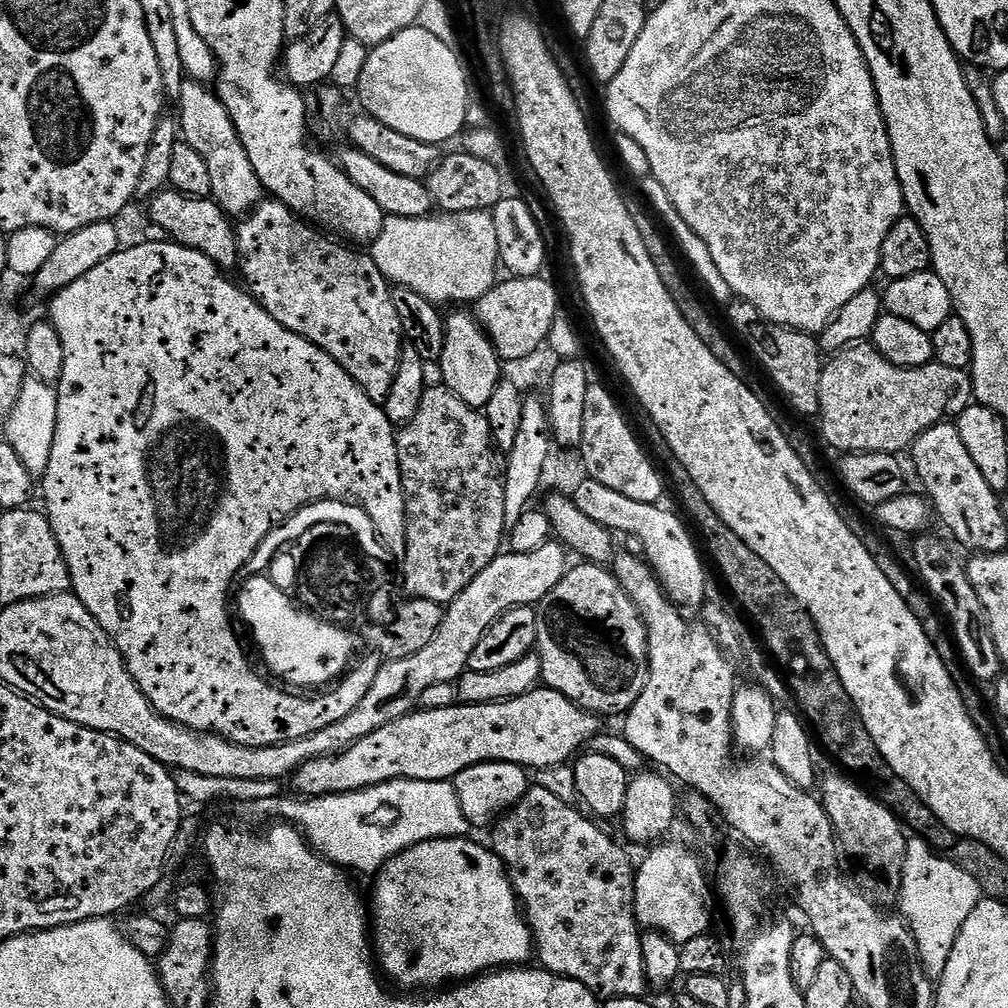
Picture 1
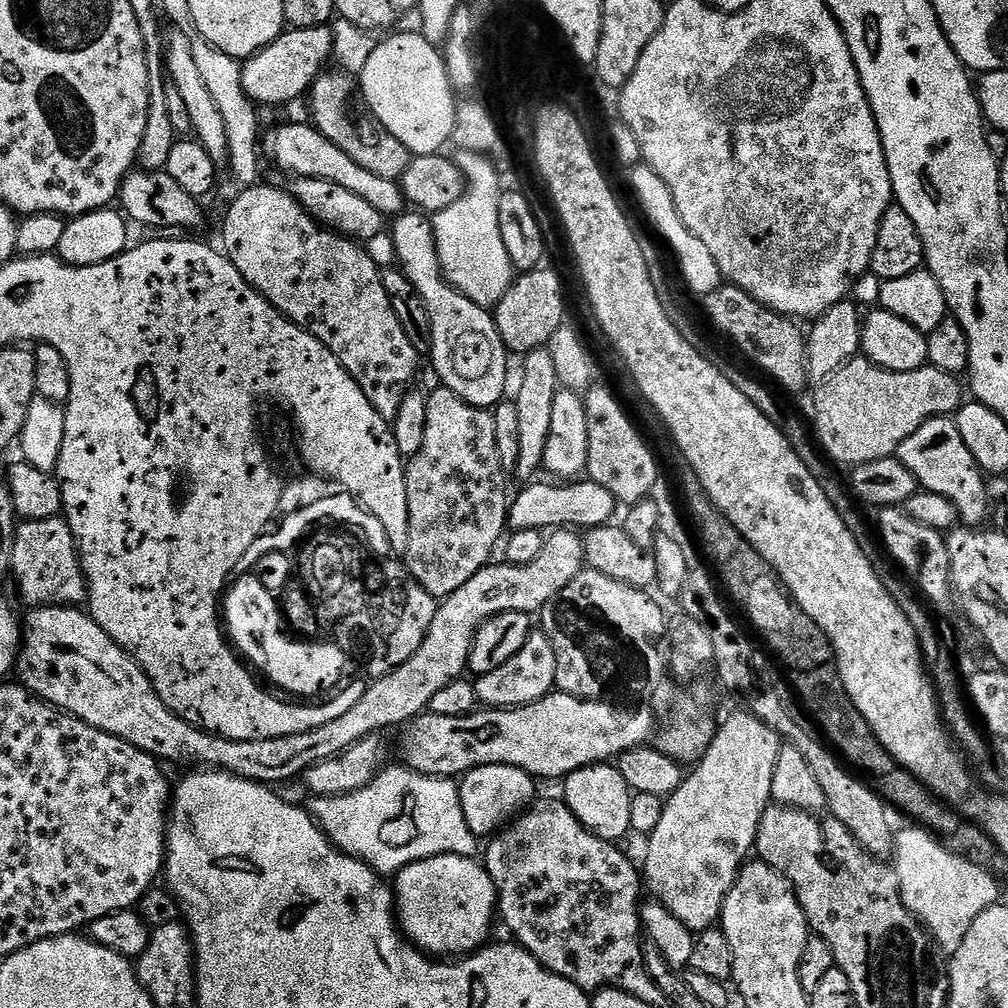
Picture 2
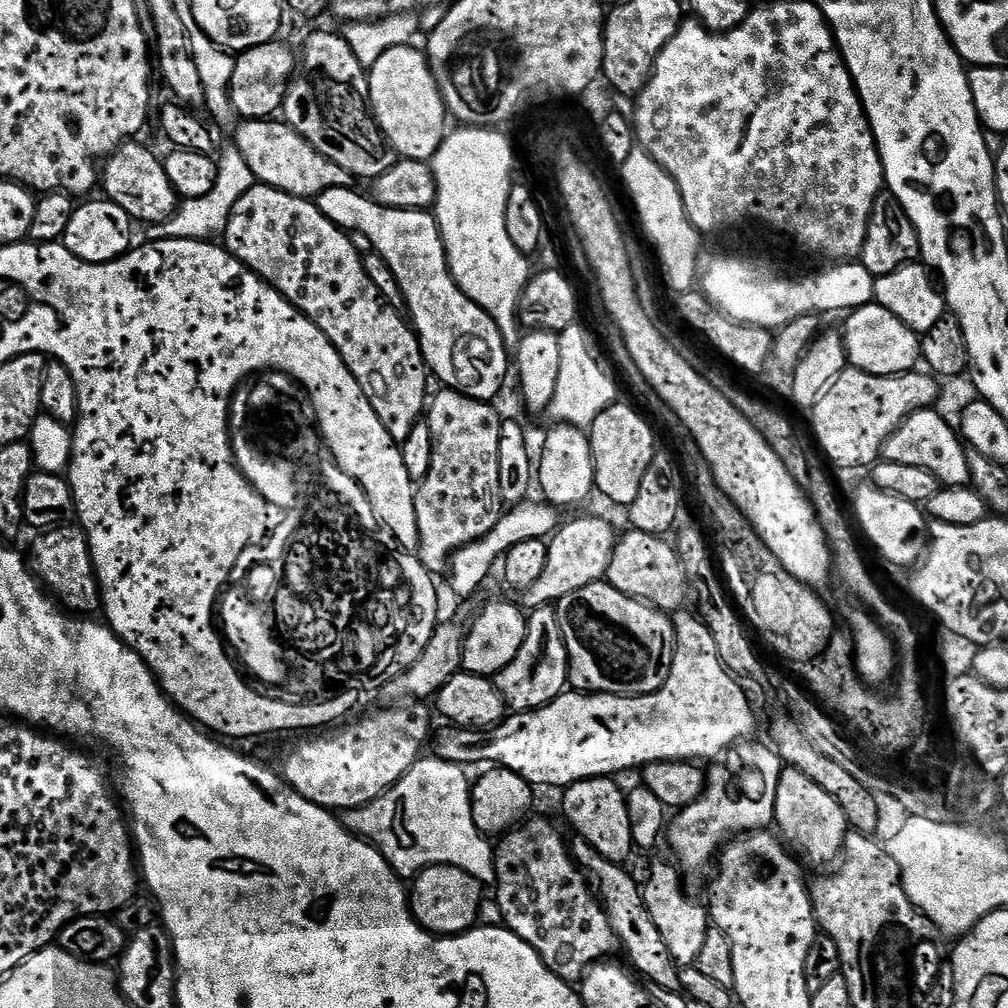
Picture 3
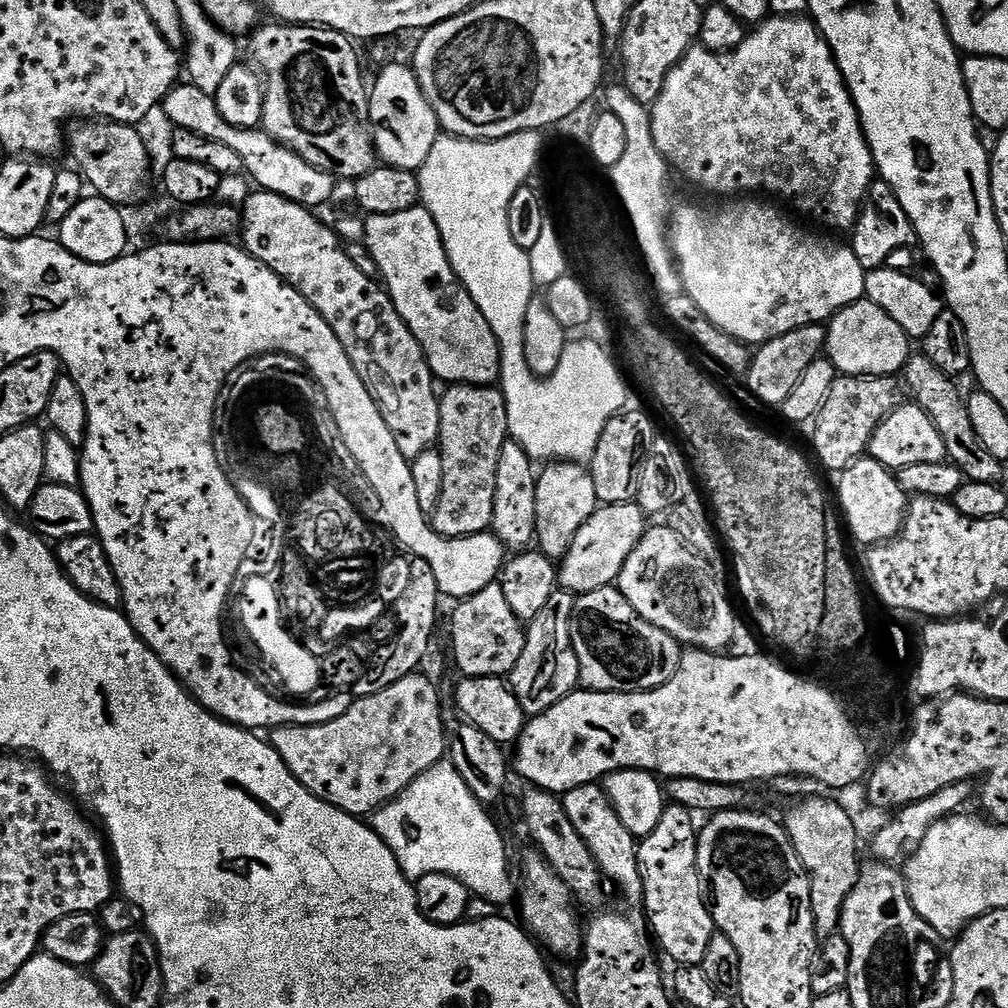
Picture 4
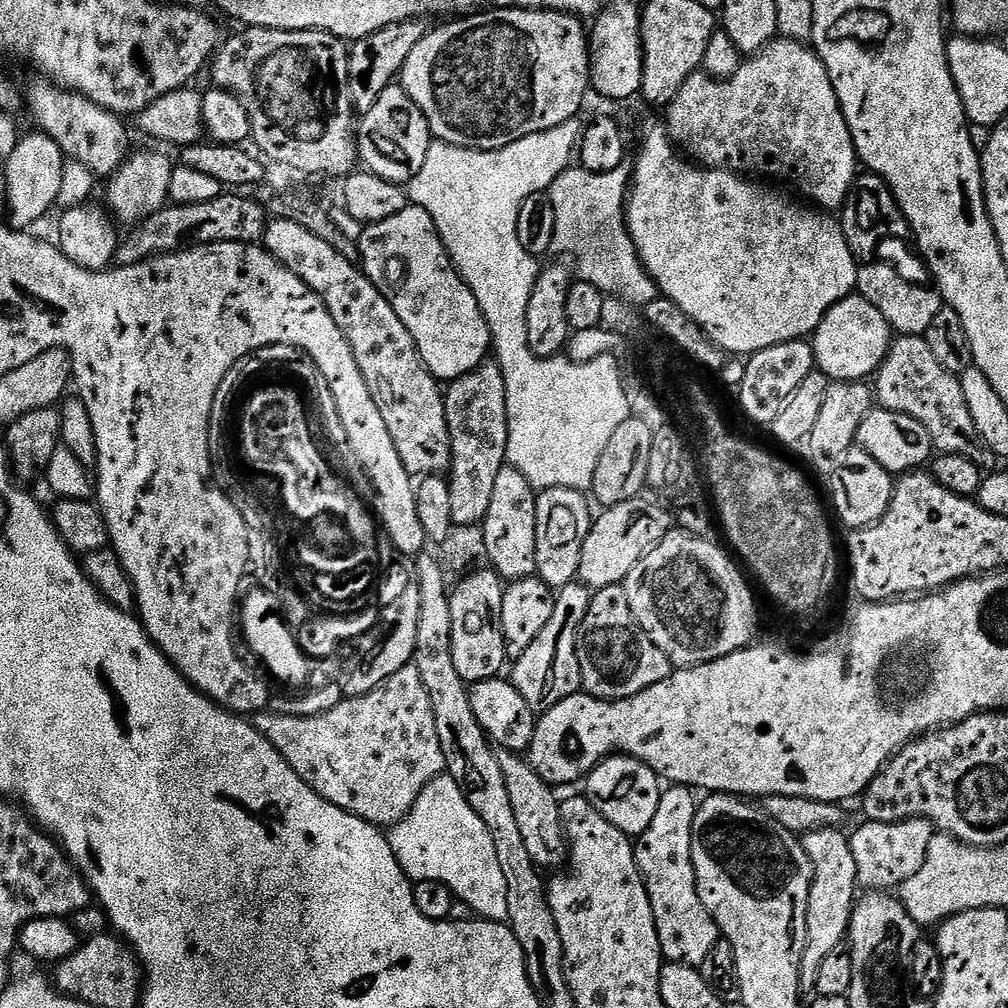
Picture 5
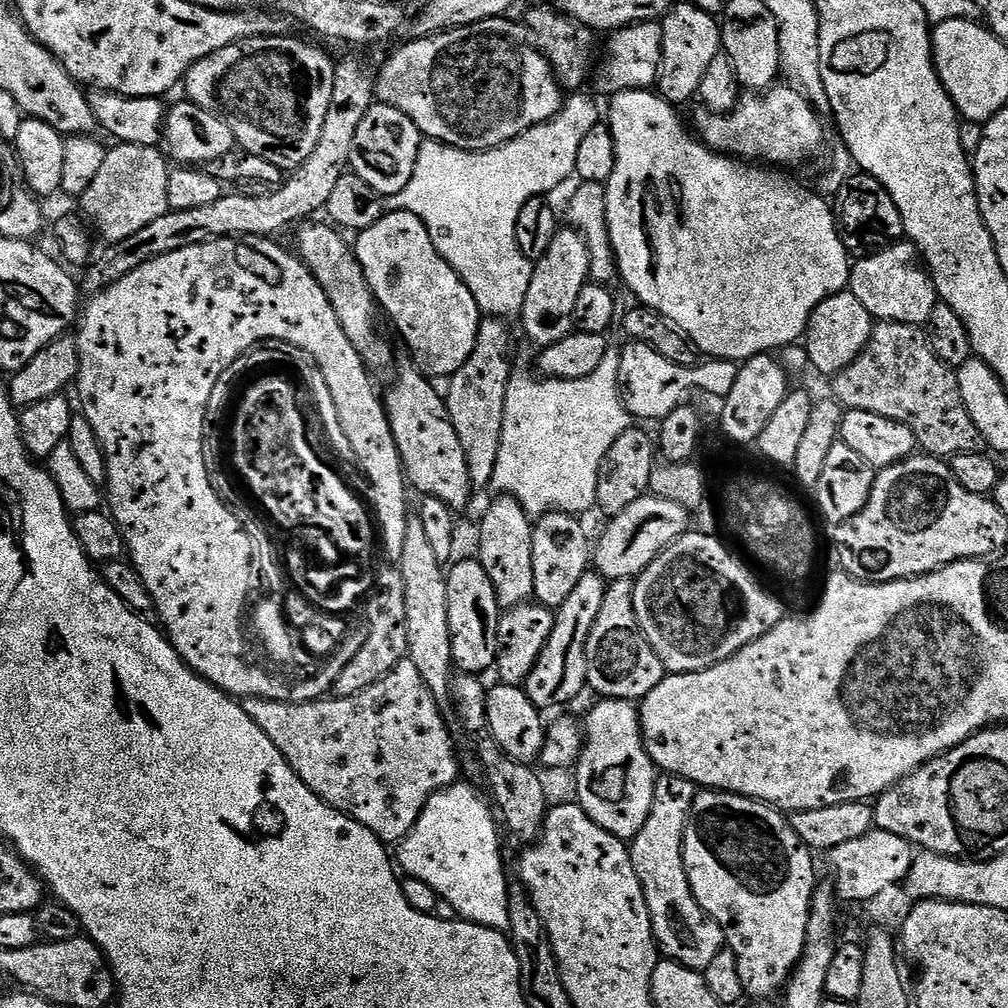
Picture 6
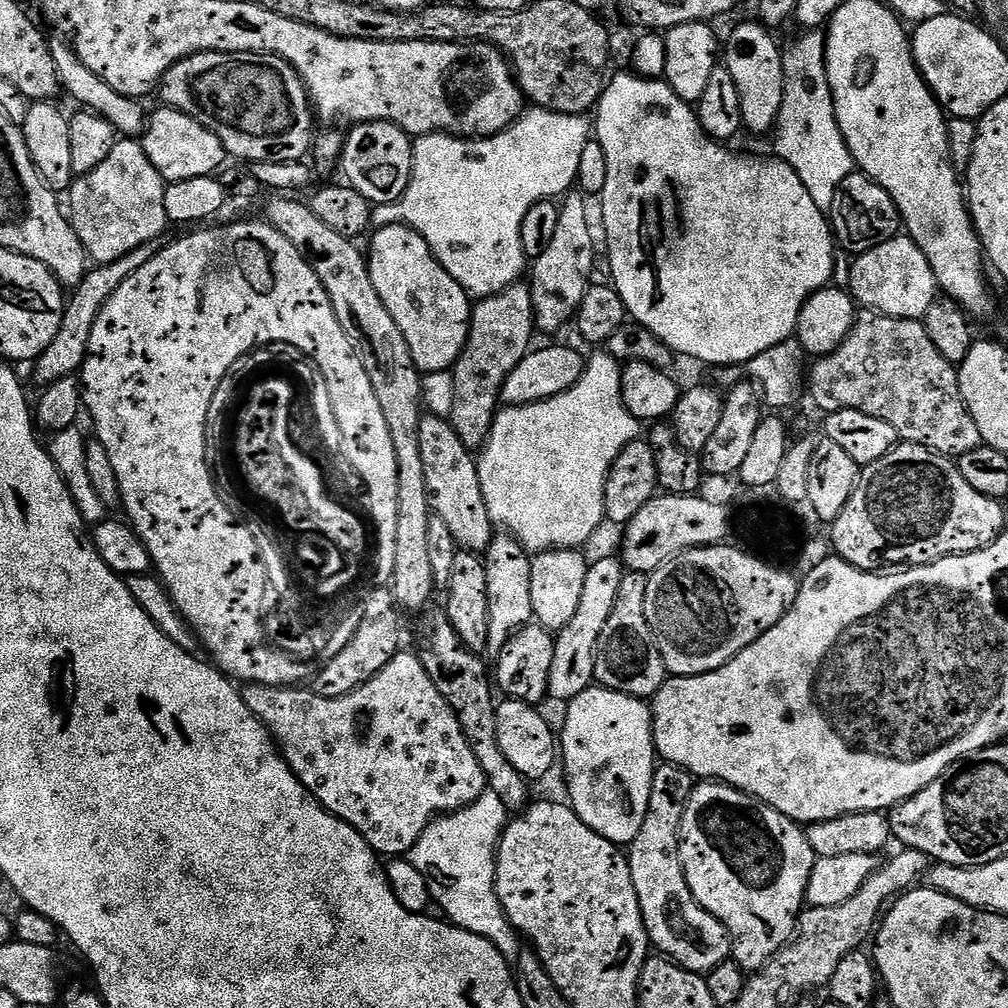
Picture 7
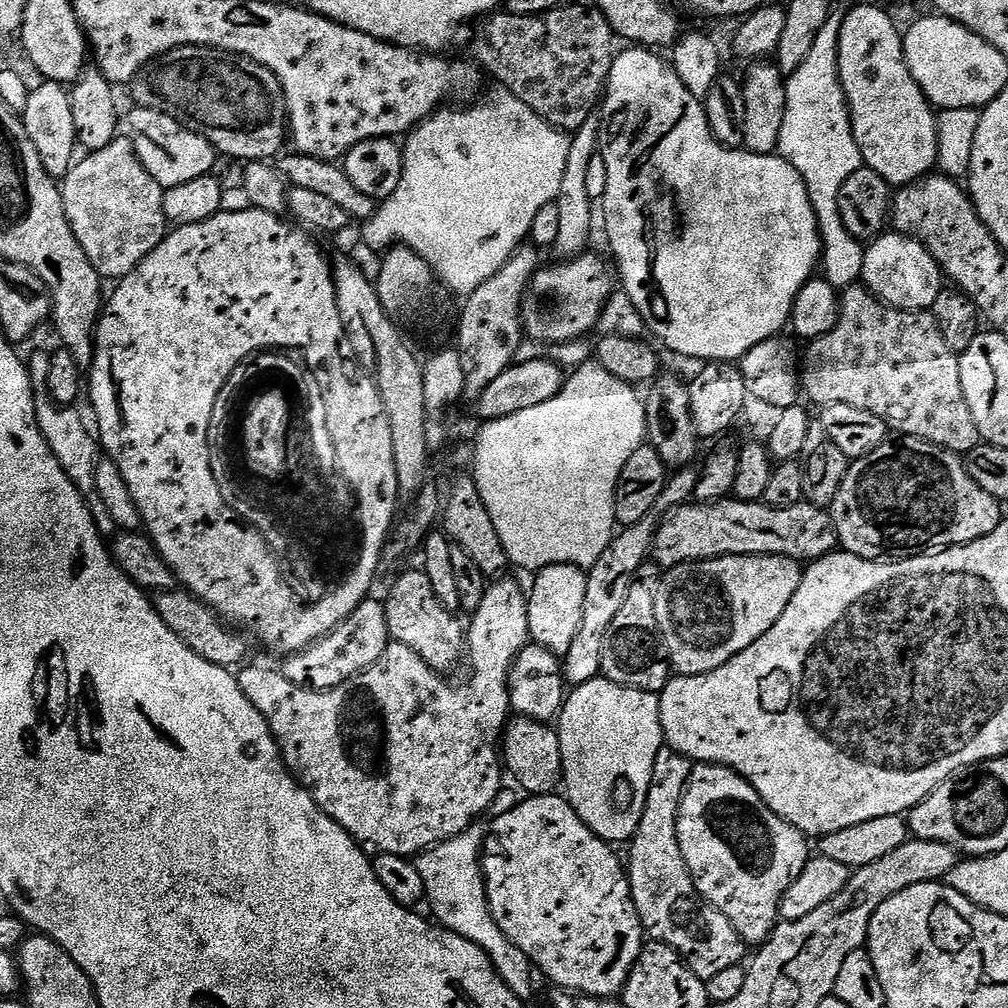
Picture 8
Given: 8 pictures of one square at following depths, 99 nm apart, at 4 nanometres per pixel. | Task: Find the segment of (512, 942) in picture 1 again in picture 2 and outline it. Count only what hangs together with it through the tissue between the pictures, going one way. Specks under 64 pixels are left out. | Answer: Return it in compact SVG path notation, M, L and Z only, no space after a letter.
M442 854L434 858L419 860L413 864L408 864L401 872L395 873L394 876L394 911L398 917L398 927L406 937L409 944L416 945L421 952L433 958L463 958L487 945L489 943L492 928L492 919L495 921L498 916L498 893L494 882L490 878L488 869L484 867L479 859L471 856L459 856L458 854Z

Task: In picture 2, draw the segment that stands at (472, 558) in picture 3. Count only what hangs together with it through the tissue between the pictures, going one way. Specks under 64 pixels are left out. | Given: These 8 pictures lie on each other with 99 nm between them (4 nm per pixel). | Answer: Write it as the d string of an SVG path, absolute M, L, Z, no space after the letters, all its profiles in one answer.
M587 478L577 479L575 482L548 482L552 484L529 483L520 493L515 493L508 513L508 528L538 528L541 530L587 530L602 528L609 523L608 520L618 509L618 501L610 494L610 490L602 490L594 481Z

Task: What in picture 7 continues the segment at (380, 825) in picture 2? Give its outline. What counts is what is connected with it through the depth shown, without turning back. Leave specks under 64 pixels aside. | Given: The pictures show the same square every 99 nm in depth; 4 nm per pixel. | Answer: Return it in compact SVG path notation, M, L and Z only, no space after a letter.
M485 790L474 803L436 817L414 842L406 859L426 878L435 907L440 907L451 923L485 936L509 962L515 962L522 951L522 937L506 918L496 897L496 846L509 819L502 798Z

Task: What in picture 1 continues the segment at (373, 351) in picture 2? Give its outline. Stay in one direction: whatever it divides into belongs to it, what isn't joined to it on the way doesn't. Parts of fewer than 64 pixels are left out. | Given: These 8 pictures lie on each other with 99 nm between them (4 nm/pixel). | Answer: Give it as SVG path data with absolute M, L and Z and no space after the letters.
M274 198L261 201L259 207L249 213L237 225L236 229L238 272L244 275L245 281L243 280L243 283L250 295L266 310L266 314L270 314L270 318L274 318L274 322L278 322L278 326L286 326L286 330L306 338L314 346L318 346L326 354L330 354L330 358L334 358L334 362L338 362L338 366L342 366L342 370L346 370L346 374L350 374L350 378L354 378L354 382L363 390L366 398L370 398L375 404L383 405L386 394L390 394L390 386L394 386L394 374L398 370L398 358L406 341L402 322L399 321L398 312L394 308L394 301L391 297L393 289L390 287L390 282L382 274L382 270L378 270L378 266L372 261L371 255L367 251L355 252L352 249L355 247L329 238L323 231L317 230L313 225L308 224L285 204Z

